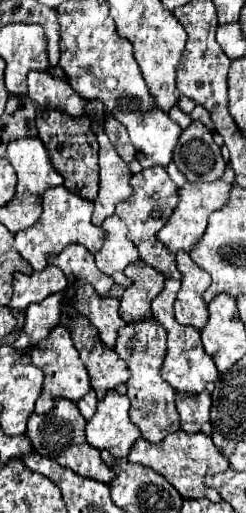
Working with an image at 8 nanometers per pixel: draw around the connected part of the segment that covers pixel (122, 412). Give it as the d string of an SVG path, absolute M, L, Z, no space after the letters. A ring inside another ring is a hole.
M116 390L98 400L94 416L86 422L86 440L94 448L108 450L116 458L128 456L132 444L140 438L138 426L130 422L128 408L130 400Z

